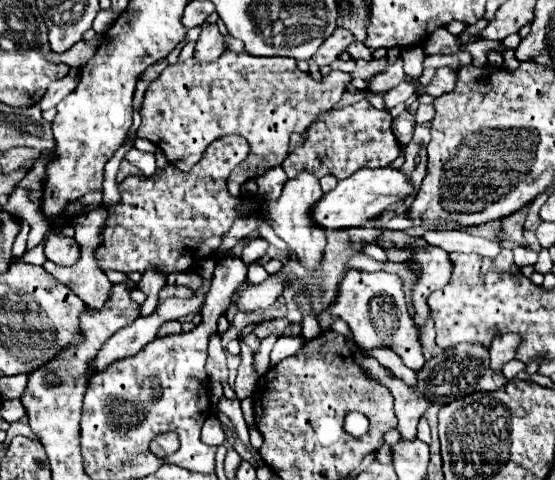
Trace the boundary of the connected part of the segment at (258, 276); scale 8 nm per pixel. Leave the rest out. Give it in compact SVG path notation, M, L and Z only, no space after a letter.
M257 262L249 264L247 268L247 278L254 284L259 284L268 277L268 274L265 271L264 267L260 266Z

